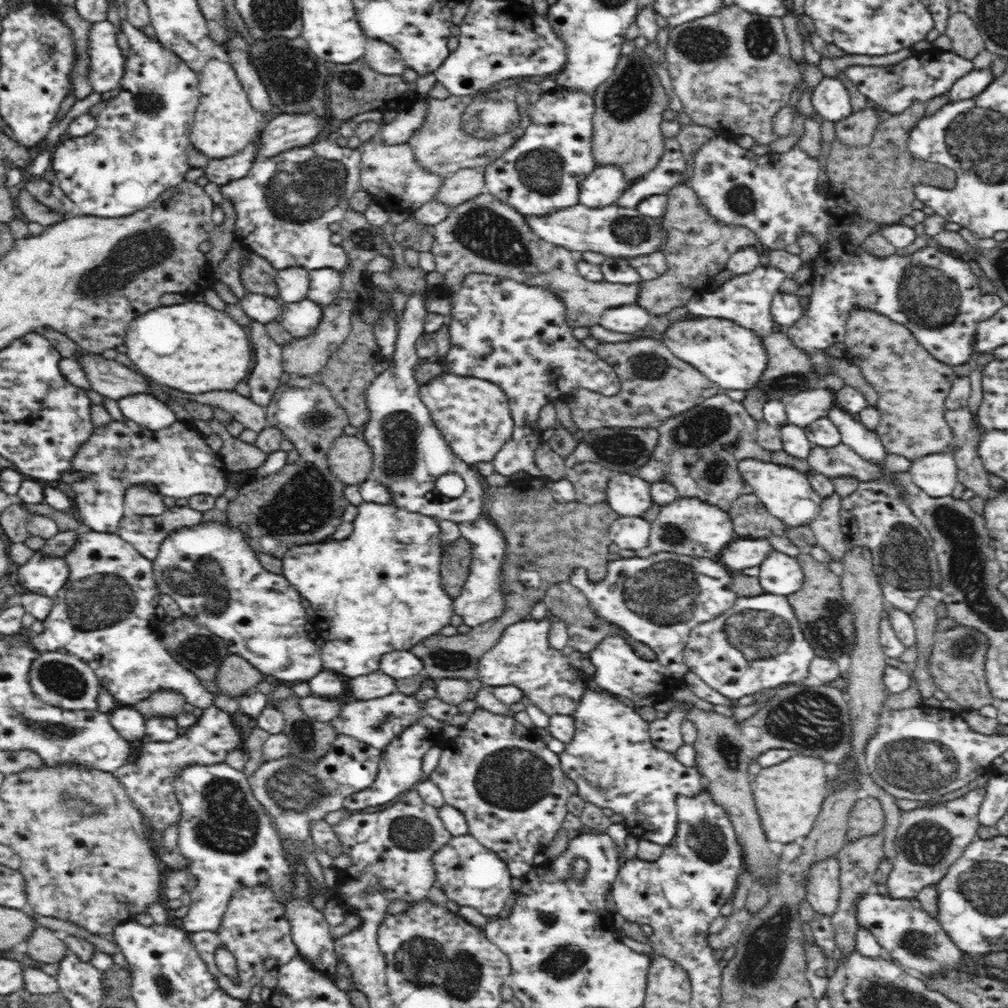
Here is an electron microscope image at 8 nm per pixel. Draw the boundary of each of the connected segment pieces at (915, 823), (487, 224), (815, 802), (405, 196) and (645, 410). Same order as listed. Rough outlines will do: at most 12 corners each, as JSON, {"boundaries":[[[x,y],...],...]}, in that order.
{"boundaries":[[[978,787],[902,811],[888,896],[917,898],[977,838]],[[480,193],[433,226],[443,295],[472,271],[551,290],[568,326],[638,304]],[[798,754],[752,778],[768,840],[812,830],[826,762]],[[376,138],[359,150],[360,187],[413,212],[446,177],[424,168],[408,142]],[[658,337],[600,343],[621,389],[576,388],[578,430],[657,429],[720,385]]]}

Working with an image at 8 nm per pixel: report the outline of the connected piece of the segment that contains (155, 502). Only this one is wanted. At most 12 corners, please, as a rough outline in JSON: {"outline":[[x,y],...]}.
{"outline":[[144,486],[124,492],[128,513],[156,517],[169,510],[162,495]]}

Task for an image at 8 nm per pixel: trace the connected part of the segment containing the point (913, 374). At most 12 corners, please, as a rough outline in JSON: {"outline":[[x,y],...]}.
{"outline":[[851,313],[848,360],[878,392],[875,431],[911,462],[950,452],[952,366],[911,330]]}

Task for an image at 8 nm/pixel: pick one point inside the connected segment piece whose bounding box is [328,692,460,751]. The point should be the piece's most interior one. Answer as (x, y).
(376, 721)

